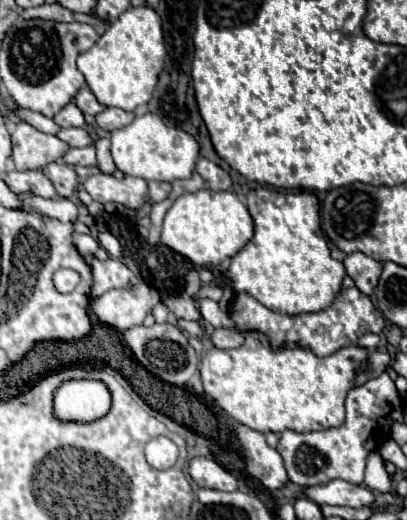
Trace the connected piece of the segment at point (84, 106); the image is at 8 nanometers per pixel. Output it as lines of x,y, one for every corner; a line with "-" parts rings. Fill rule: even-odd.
87,84
81,86
81,90
79,90
77,96
73,98
73,102
77,104
77,108
79,108
83,114
91,114
91,116
95,116
95,114
99,114
101,110
105,110
105,106
101,106
101,104
93,98
93,92
89,90

